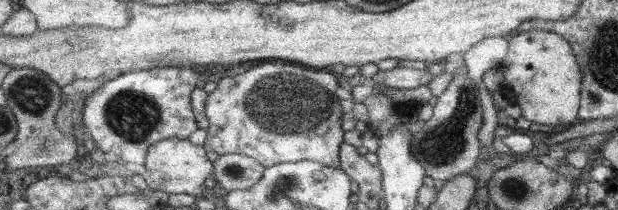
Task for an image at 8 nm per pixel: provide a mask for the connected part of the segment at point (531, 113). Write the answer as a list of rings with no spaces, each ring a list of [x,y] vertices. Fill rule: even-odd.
[[[542,29],[514,33],[510,37],[508,57],[502,62],[500,71],[505,78],[509,100],[521,108],[525,119],[567,127],[580,121],[584,75],[576,50],[564,36]]]

